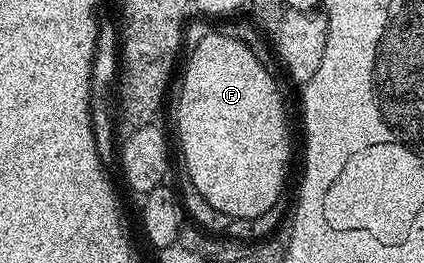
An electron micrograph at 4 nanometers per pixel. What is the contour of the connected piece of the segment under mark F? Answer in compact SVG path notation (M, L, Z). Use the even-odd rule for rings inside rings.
M218 32L215 38L206 34L195 44L182 74L182 91L178 94L178 146L186 165L185 177L219 215L228 218L260 216L284 194L286 169L290 166L290 130L286 127L282 94L266 69L267 63L257 61L244 43Z

